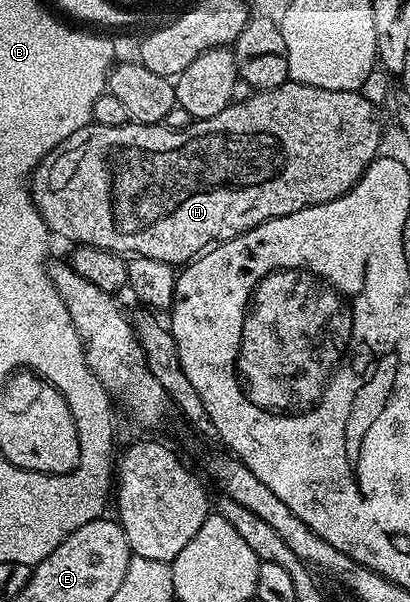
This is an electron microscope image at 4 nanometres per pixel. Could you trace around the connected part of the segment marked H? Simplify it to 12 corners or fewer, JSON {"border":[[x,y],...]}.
{"border":[[356,90],[93,124],[34,169],[51,235],[178,268],[344,196]]}

